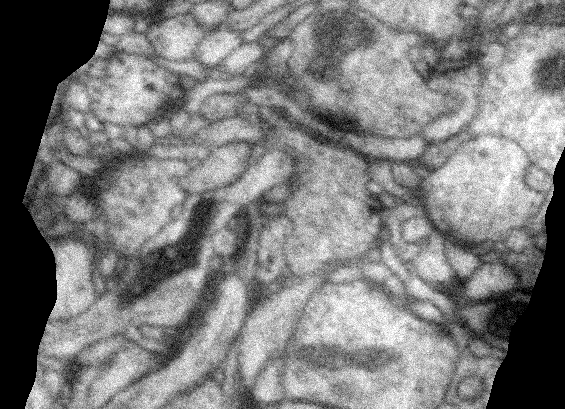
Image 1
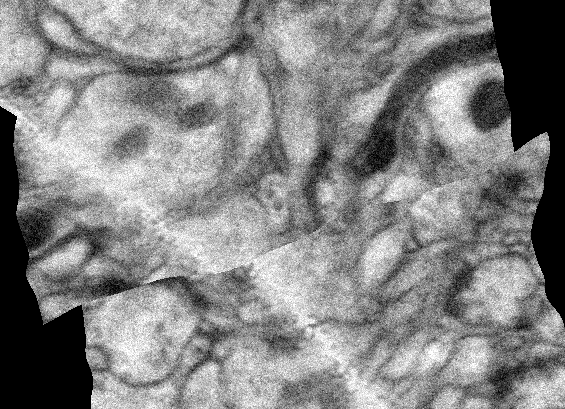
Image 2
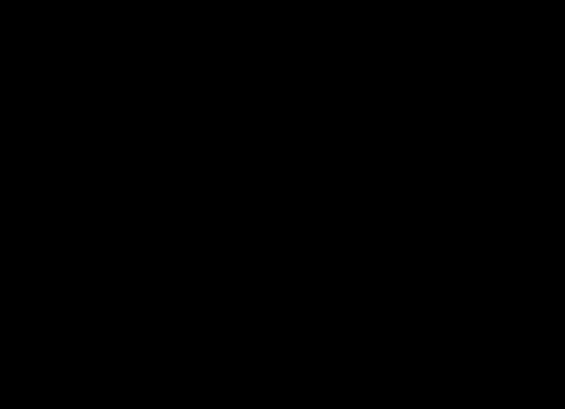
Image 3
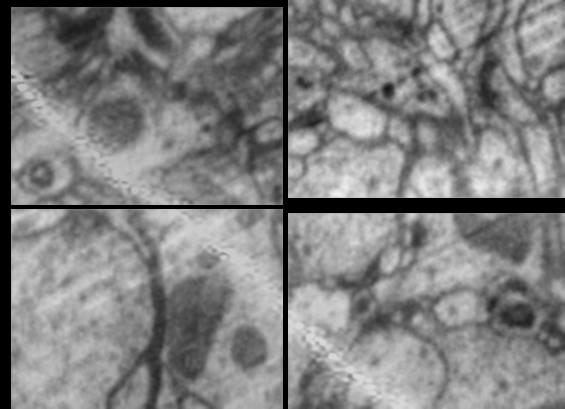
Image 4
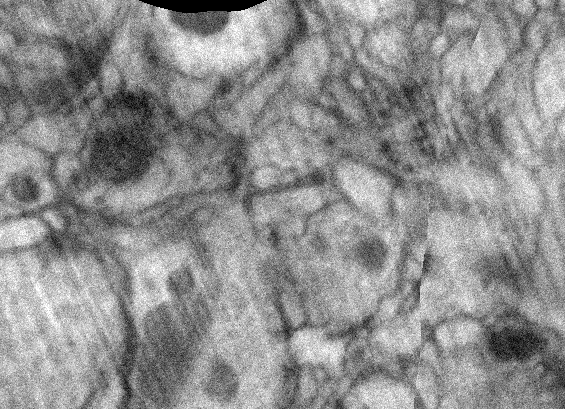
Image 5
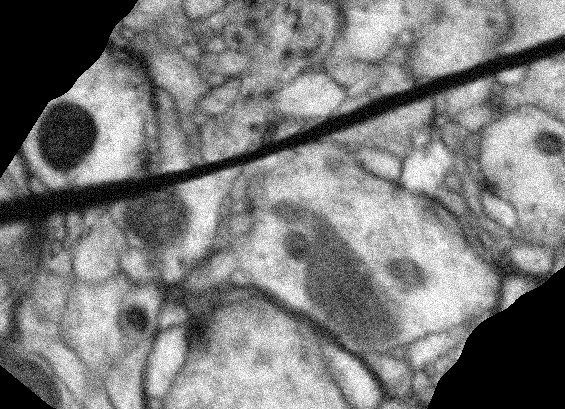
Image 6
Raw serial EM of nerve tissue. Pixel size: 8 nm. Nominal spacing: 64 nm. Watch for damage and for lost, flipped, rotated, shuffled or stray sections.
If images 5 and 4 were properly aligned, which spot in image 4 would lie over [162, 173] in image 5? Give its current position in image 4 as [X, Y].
[163, 135]

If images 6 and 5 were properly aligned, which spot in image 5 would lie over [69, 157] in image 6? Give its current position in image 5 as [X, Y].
[186, 18]

